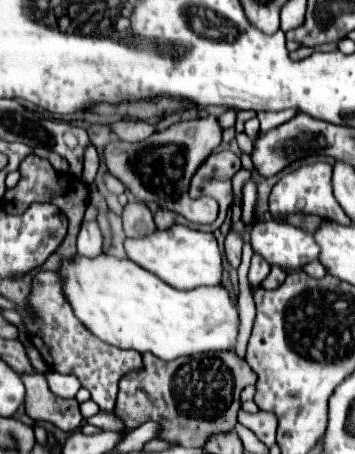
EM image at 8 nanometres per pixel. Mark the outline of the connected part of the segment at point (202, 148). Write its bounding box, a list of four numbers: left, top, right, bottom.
[103,116,221,224]

